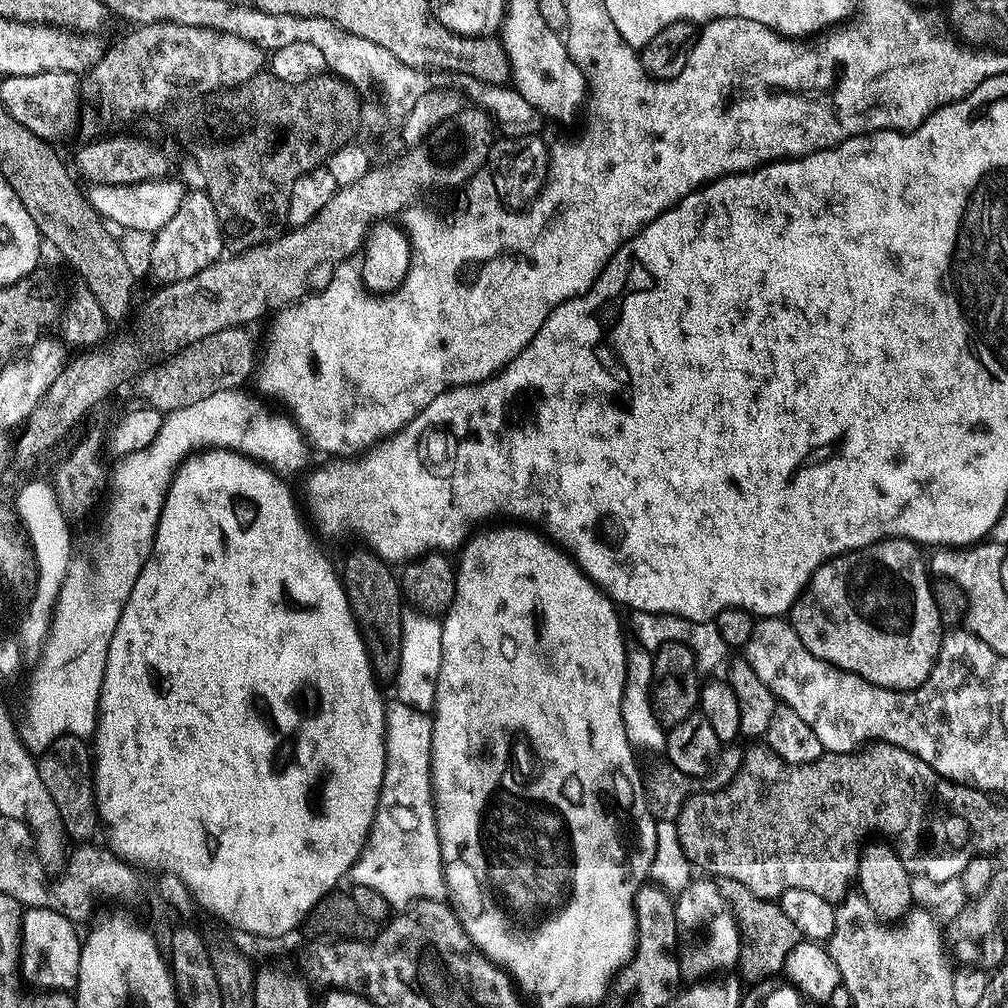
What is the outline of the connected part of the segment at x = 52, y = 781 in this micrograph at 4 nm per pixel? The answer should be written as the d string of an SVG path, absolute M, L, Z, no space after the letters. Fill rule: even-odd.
M57 735L48 744L44 753L39 753L36 765L38 774L58 806L60 825L73 841L88 842L93 839L96 827L101 827L100 811L96 808L96 777L94 775L94 756L89 741L77 736Z

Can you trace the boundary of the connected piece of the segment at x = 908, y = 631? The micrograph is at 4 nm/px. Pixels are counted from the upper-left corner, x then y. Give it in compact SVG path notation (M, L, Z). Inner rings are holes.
M889 538L887 540L879 540L876 544L871 544L865 548L856 548L853 552L843 552L841 556L834 556L826 561L822 566L818 566L818 570L810 578L810 582L805 586L803 592L792 604L790 613L790 623L792 629L798 634L798 638L802 638L802 646L806 646L806 650L810 650L810 654L817 656L821 662L830 662L835 668L841 668L847 672L858 674L862 678L866 678L866 682L877 684L883 688L893 688L895 692L910 692L916 689L922 682L926 682L926 678L930 674L930 670L936 664L936 659L940 653L940 645L942 643L942 625L940 622L940 611L936 605L936 599L932 593L933 577L930 575L930 564L923 556L921 545L915 544L912 540L898 540ZM844 586L868 586L868 598L858 598L858 594L850 594L850 588Z

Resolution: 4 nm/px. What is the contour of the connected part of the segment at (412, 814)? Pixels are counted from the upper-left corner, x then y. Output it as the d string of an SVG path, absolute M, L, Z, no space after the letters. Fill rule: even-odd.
M393 699L385 707L386 762L382 790L374 814L368 841L360 851L350 873L355 886L370 886L378 890L393 909L400 910L418 900L444 900L448 894L448 879L444 876L444 859L438 842L436 807L432 801L432 718L429 713L414 710L401 700Z

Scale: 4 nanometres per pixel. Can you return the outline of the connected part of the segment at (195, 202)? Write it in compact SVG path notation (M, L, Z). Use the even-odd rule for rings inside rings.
M204 190L189 191L178 206L178 214L174 214L174 218L166 222L166 226L158 229L151 240L152 253L148 260L152 263L153 278L160 280L161 285L196 276L225 255L226 235L221 228L218 213L214 210L214 203Z

